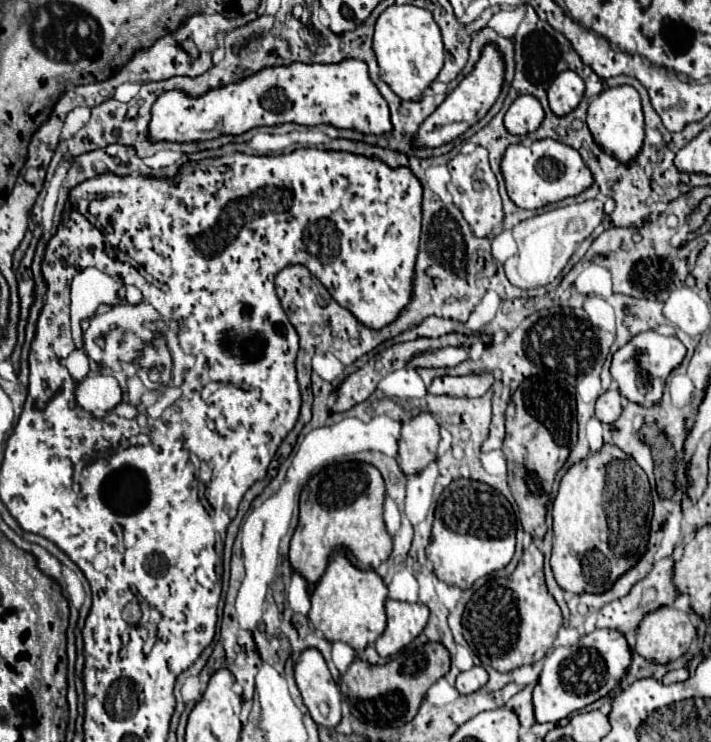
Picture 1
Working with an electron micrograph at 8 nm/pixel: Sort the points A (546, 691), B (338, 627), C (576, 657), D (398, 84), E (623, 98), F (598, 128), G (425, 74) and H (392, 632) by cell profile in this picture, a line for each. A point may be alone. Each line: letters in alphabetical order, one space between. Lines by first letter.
A C
B
D G
E F
H

